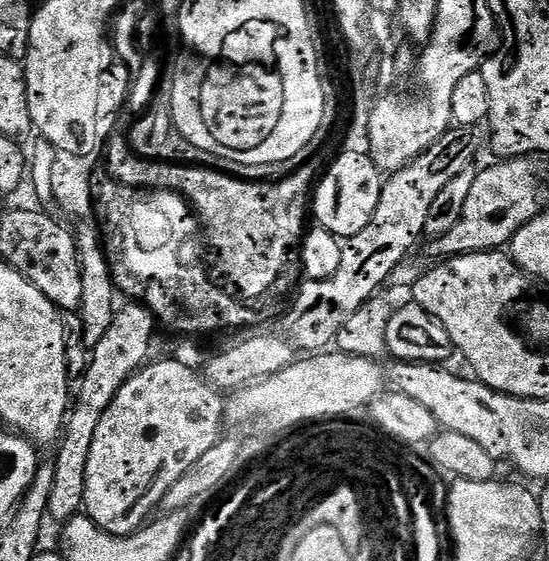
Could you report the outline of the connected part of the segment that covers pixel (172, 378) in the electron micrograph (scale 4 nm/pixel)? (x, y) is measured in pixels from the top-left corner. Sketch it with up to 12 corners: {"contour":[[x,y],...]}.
{"contour":[[182,361],[142,366],[92,439],[85,516],[138,532],[223,436]]}

